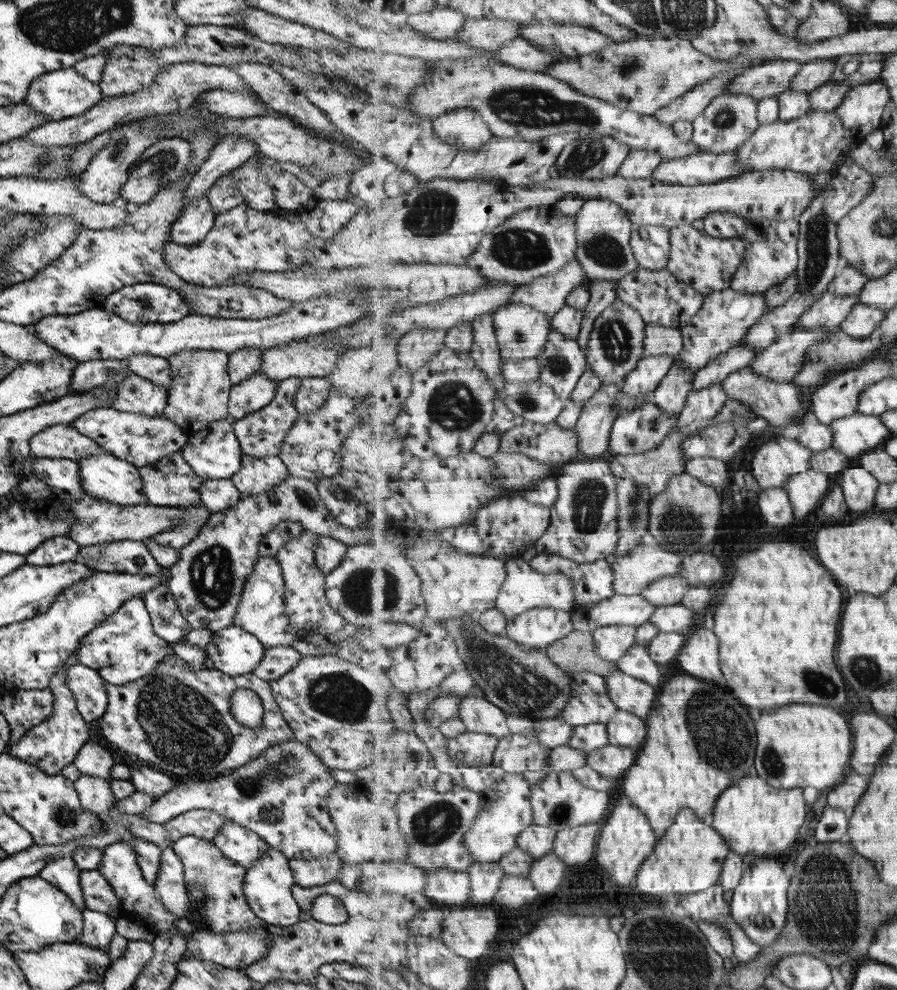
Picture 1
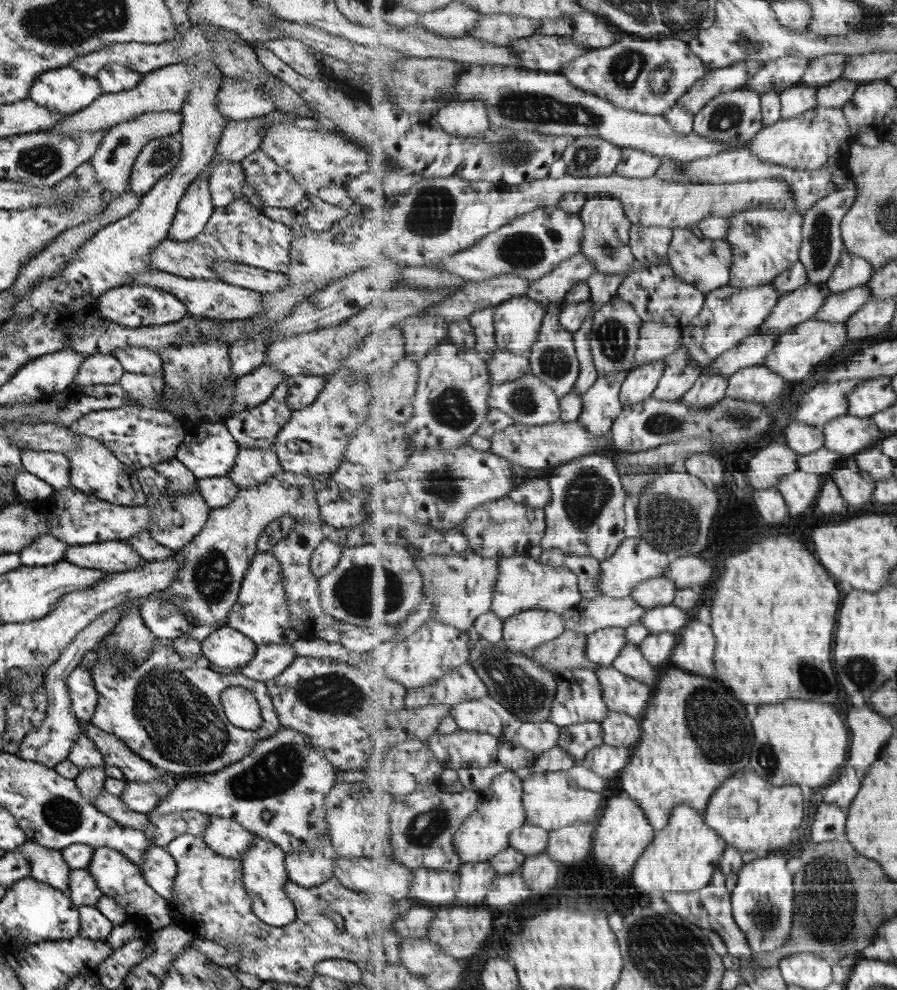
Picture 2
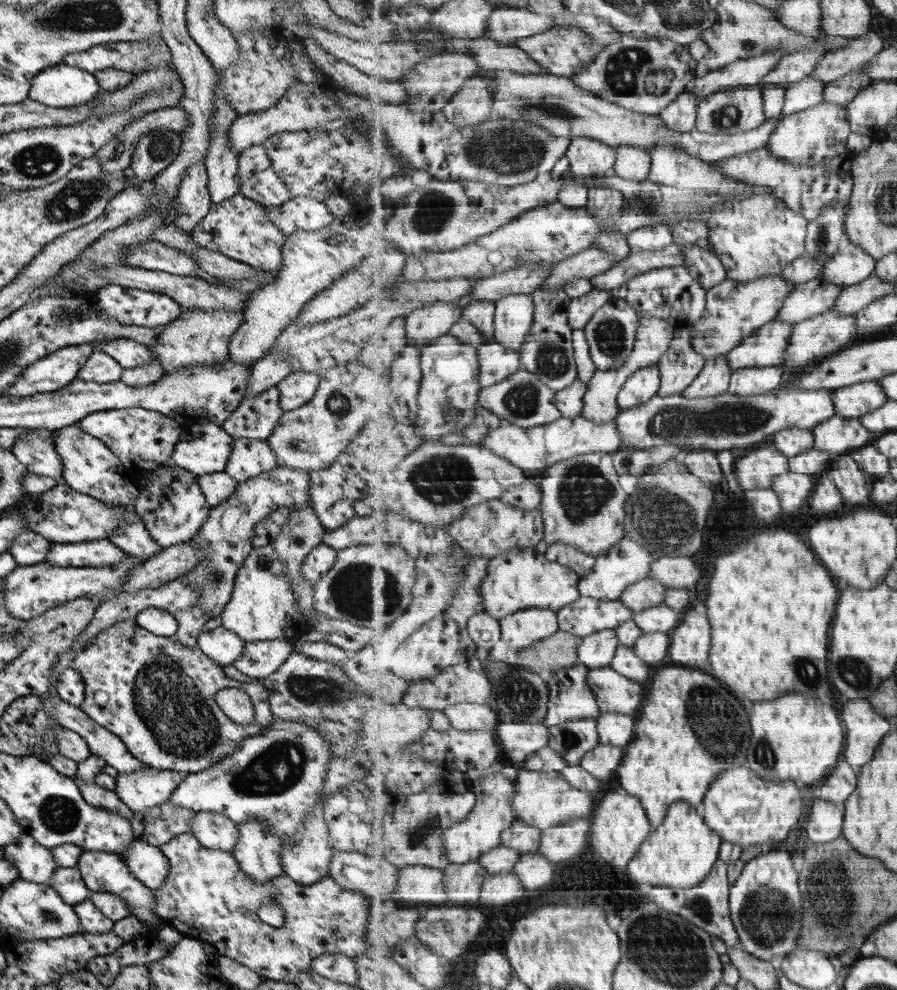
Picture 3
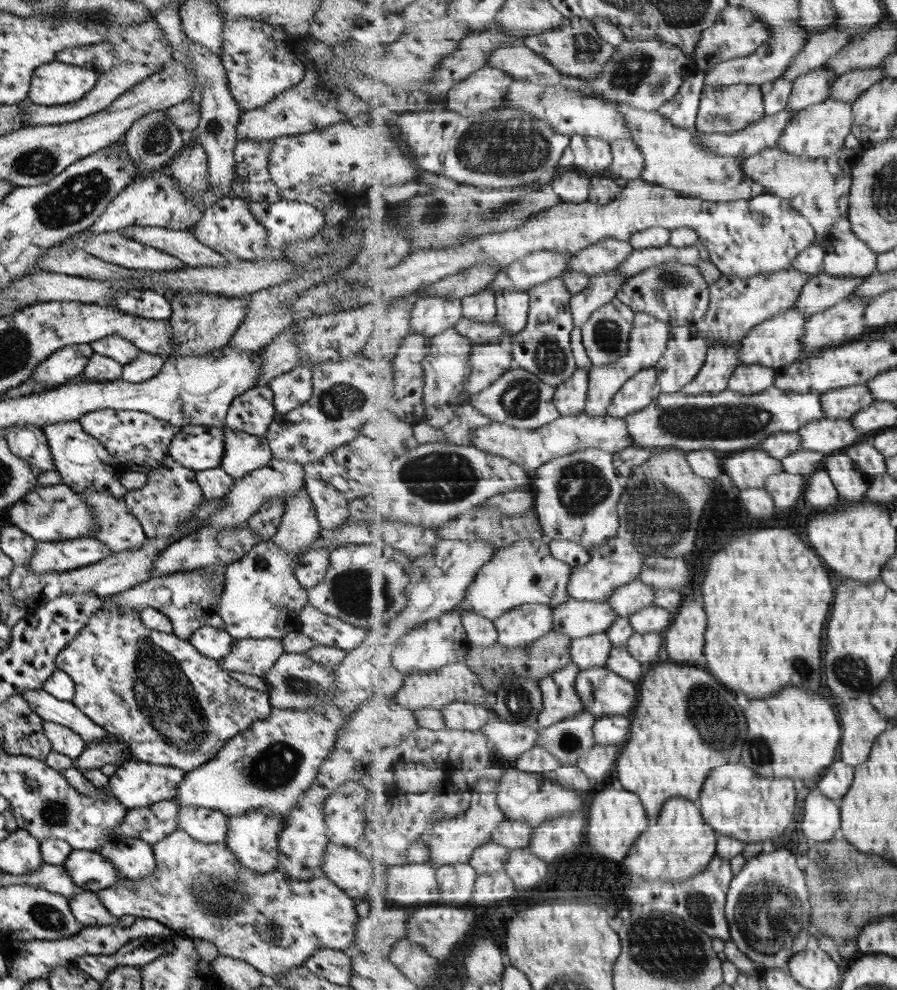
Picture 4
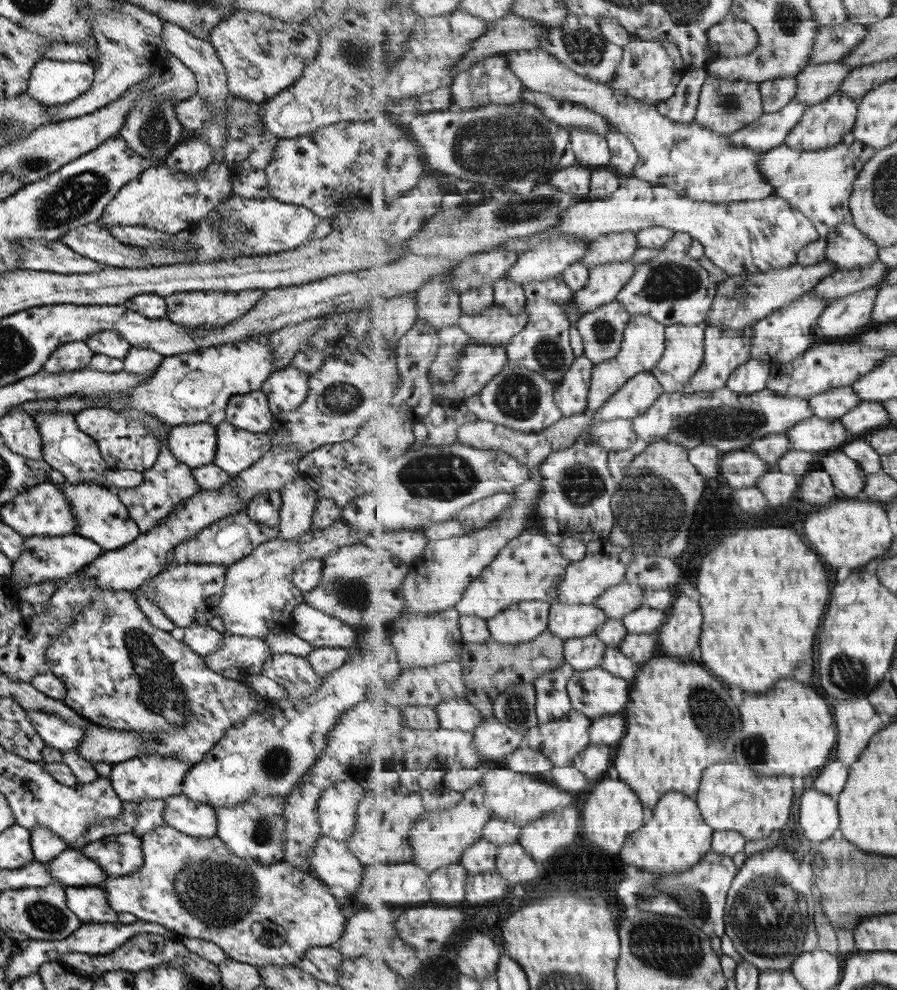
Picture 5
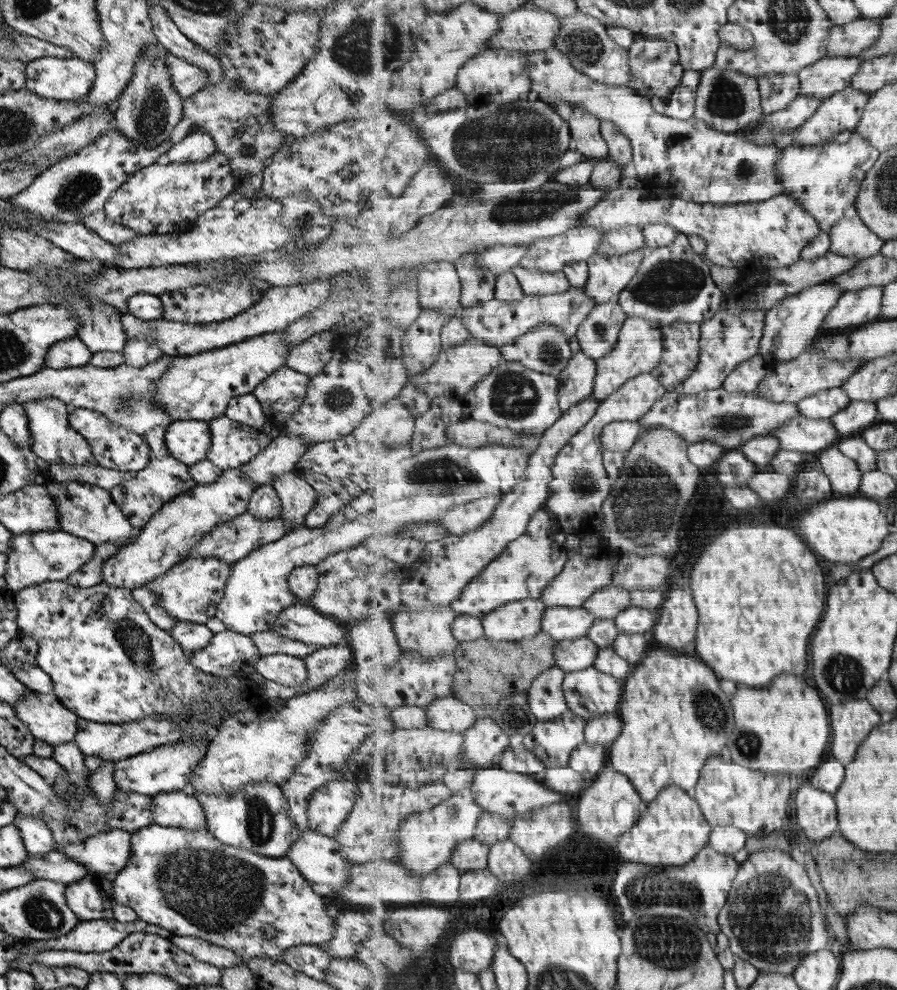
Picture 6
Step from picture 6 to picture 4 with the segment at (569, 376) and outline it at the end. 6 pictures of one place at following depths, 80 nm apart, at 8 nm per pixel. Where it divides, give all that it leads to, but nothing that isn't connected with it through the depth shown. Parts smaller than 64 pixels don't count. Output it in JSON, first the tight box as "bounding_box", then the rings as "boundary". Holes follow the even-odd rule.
{"bounding_box":[554,366,590,416],"boundary":[[[578,366],[573,376],[556,387],[554,400],[562,416],[585,413],[590,387],[590,372]]]}

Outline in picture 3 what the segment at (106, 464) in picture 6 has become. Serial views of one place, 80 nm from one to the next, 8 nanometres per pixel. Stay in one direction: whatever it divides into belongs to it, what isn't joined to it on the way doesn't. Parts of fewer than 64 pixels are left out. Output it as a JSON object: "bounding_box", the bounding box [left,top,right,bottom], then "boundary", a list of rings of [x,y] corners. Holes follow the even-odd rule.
{"bounding_box":[77,408,183,474],"boundary":[[[143,408],[105,410],[87,414],[77,422],[79,428],[98,438],[133,474],[156,471],[170,460],[173,445],[183,427],[177,421]]]}

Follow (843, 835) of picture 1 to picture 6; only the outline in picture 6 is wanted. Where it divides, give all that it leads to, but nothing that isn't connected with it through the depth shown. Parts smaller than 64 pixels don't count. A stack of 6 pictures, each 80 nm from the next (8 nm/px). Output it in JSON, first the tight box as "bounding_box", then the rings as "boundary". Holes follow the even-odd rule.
{"bounding_box":[795,782,839,840],"boundary":[[[801,782],[795,794],[796,820],[810,840],[829,839],[839,830],[836,795]]]}

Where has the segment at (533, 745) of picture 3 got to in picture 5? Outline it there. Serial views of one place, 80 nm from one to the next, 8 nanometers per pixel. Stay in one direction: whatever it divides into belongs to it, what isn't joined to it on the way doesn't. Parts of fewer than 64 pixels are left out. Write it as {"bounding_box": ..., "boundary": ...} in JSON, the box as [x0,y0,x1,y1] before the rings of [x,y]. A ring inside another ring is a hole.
{"bounding_box":[472,714,526,763],"boundary":[[[493,714],[481,721],[472,732],[475,737],[475,747],[486,763],[509,755],[526,746],[526,732],[516,732]]]}

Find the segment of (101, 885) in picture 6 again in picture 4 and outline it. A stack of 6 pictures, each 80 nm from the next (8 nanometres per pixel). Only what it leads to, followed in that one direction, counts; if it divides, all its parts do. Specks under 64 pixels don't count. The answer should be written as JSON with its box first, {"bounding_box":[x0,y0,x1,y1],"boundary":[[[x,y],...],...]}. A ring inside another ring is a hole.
{"bounding_box":[68,889,116,927],"boundary":[[[80,889],[71,900],[68,901],[71,914],[83,927],[109,926],[116,924],[116,916],[109,914],[94,891]]]}

